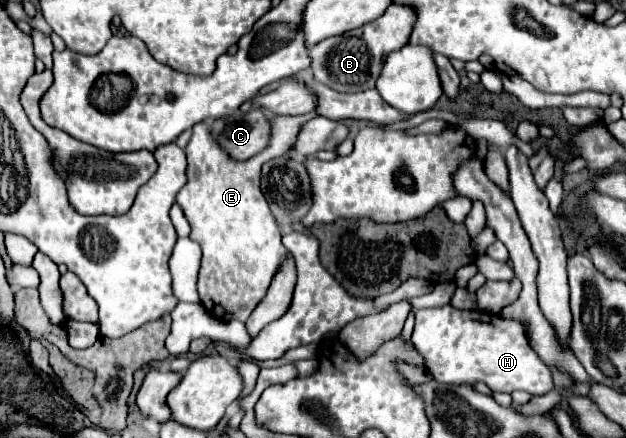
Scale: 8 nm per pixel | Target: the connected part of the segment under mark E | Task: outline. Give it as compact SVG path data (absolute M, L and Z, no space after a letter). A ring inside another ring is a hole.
M316 114L274 116L270 150L262 150L244 162L226 158L210 136L206 122L194 126L192 138L186 146L188 182L178 192L176 202L192 226L190 238L202 248L202 266L198 272L200 302L206 312L218 316L220 320L246 322L258 302L266 296L274 274L288 258L288 250L280 242L278 224L260 192L260 168L268 160L284 156L296 138L300 124L312 116Z

